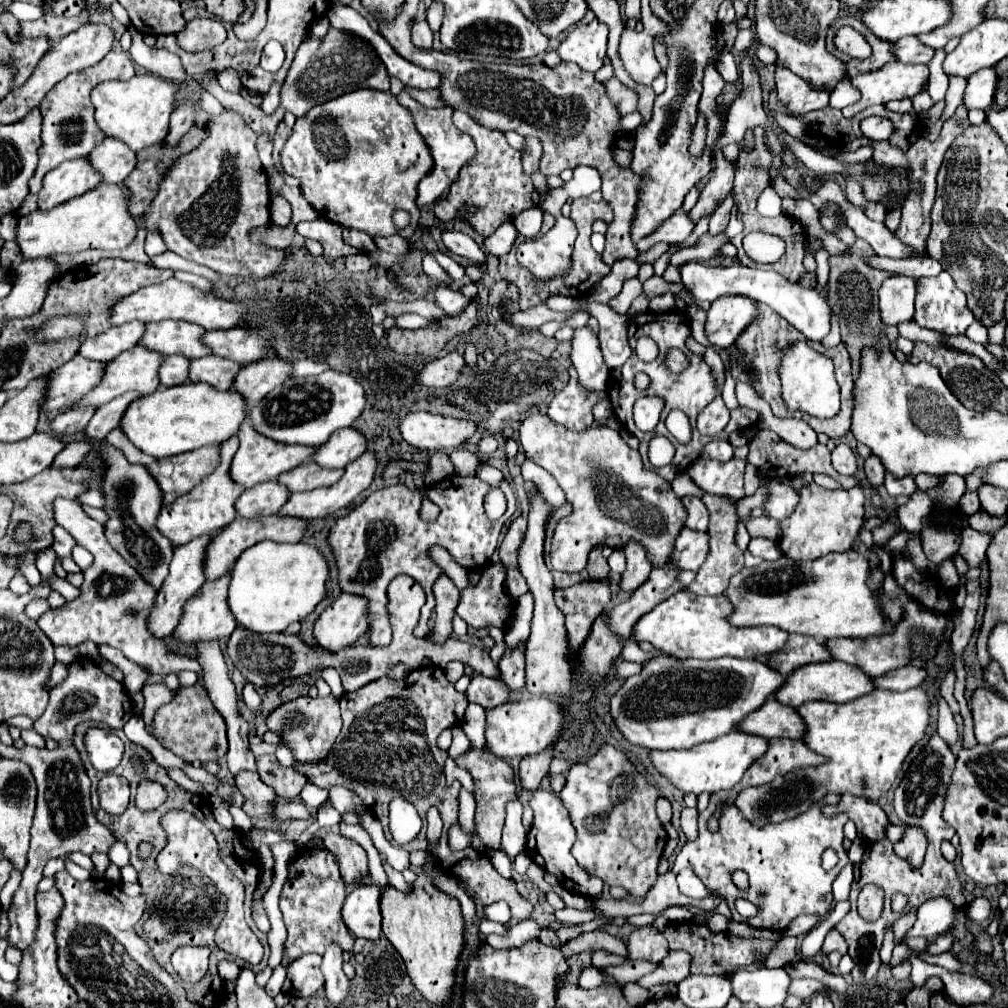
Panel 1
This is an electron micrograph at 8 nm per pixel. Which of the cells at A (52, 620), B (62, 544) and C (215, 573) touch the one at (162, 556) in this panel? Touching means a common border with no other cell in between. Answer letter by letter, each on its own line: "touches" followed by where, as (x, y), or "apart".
A: touches (126, 560)
B: apart
C: apart

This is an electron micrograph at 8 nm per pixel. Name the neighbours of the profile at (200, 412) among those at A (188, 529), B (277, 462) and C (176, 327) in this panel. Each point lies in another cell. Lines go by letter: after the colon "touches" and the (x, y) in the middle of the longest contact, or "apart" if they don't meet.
A: touches (228, 438)
B: touches (239, 425)
C: apart

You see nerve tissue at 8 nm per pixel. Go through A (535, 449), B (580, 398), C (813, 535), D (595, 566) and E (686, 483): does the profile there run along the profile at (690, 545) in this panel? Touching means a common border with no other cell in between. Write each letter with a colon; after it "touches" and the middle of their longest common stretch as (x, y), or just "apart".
A: touches (673, 544)
B: apart
C: apart
D: apart
E: apart

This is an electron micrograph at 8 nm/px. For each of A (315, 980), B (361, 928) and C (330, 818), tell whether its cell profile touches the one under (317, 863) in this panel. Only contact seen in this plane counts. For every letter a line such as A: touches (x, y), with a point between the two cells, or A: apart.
A: touches (303, 955)
B: touches (344, 920)
C: apart

